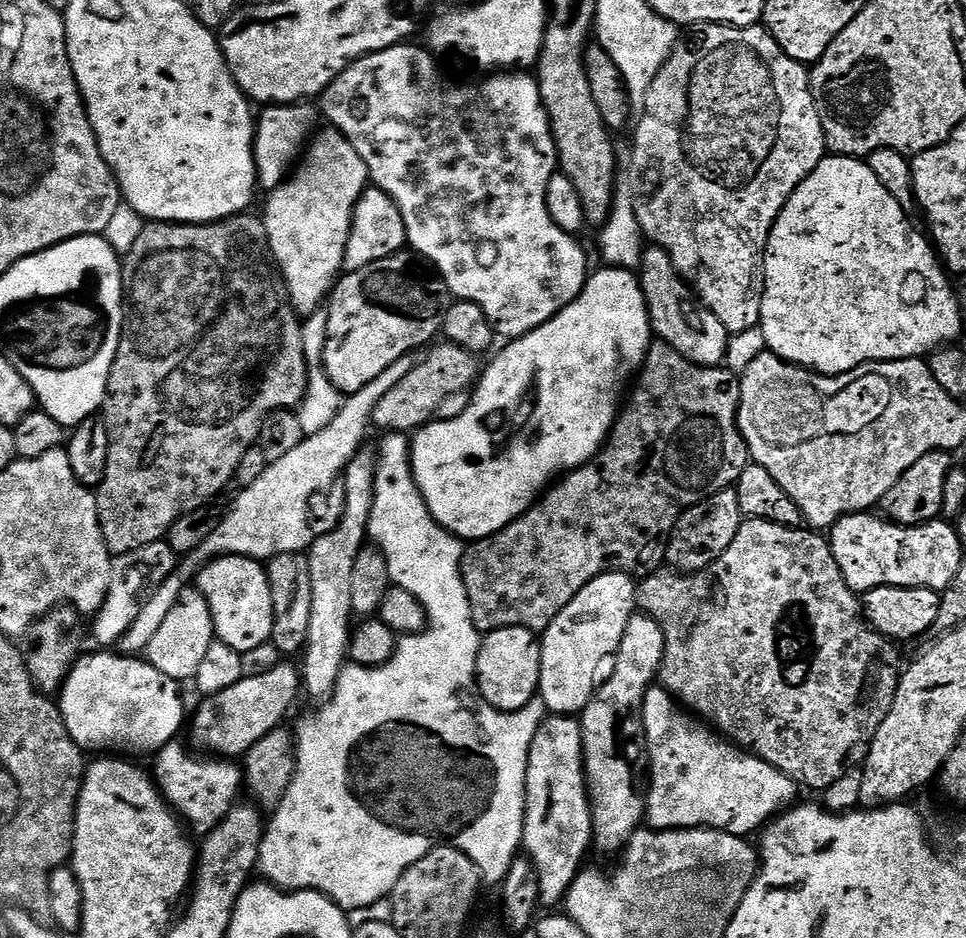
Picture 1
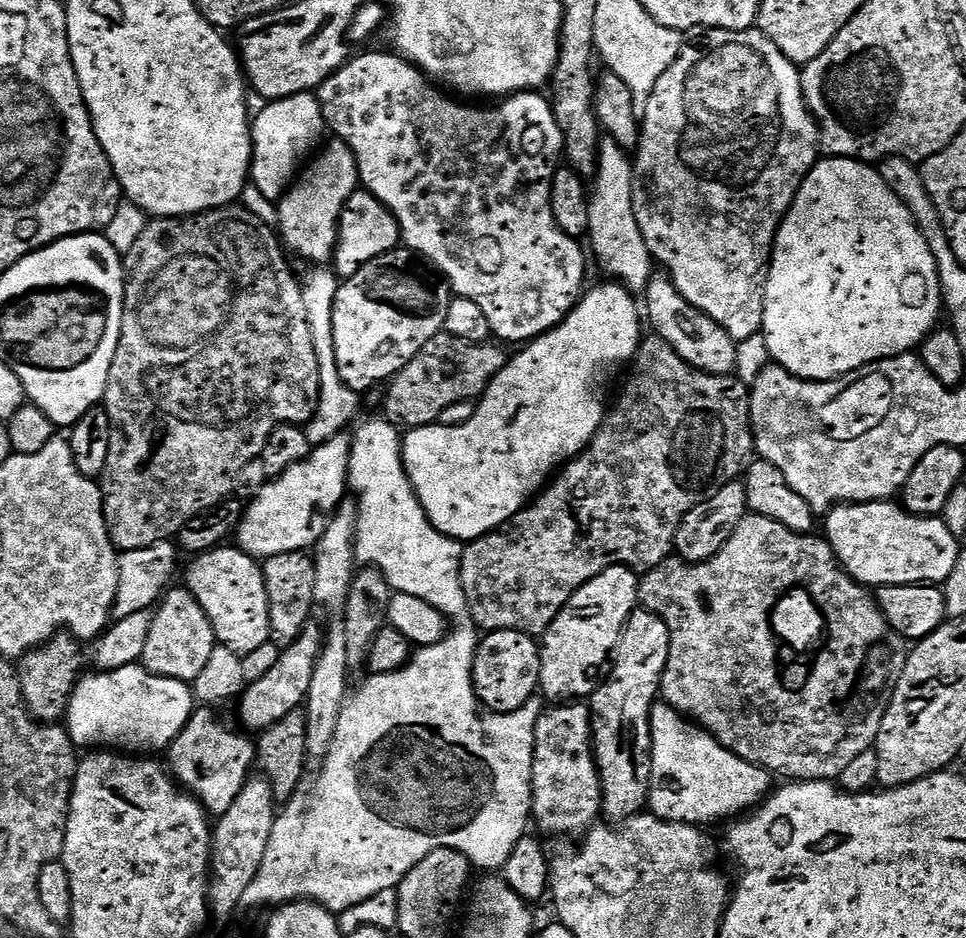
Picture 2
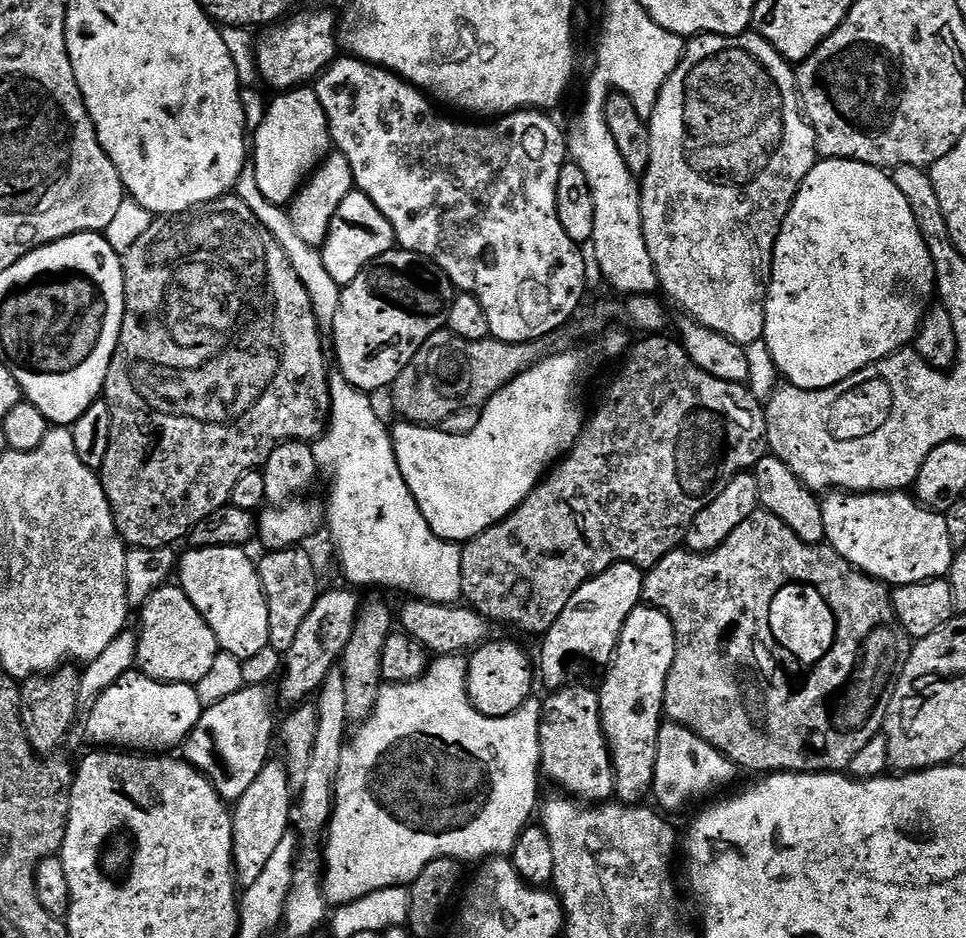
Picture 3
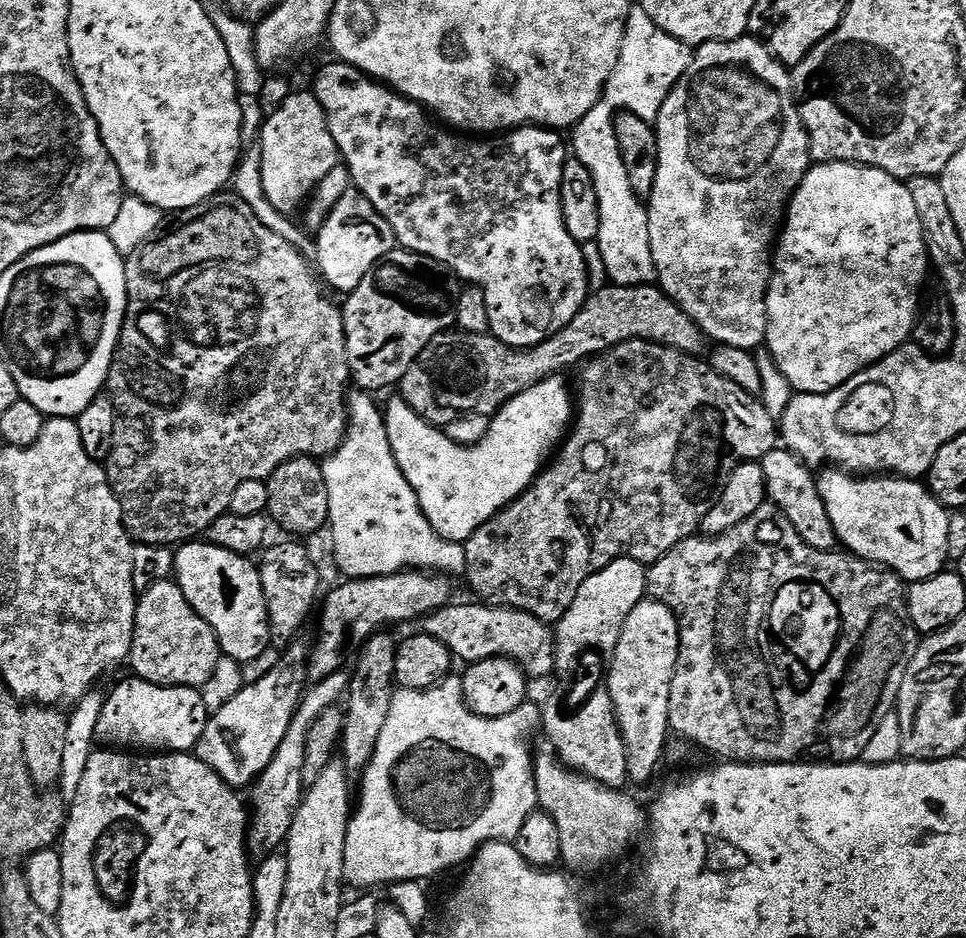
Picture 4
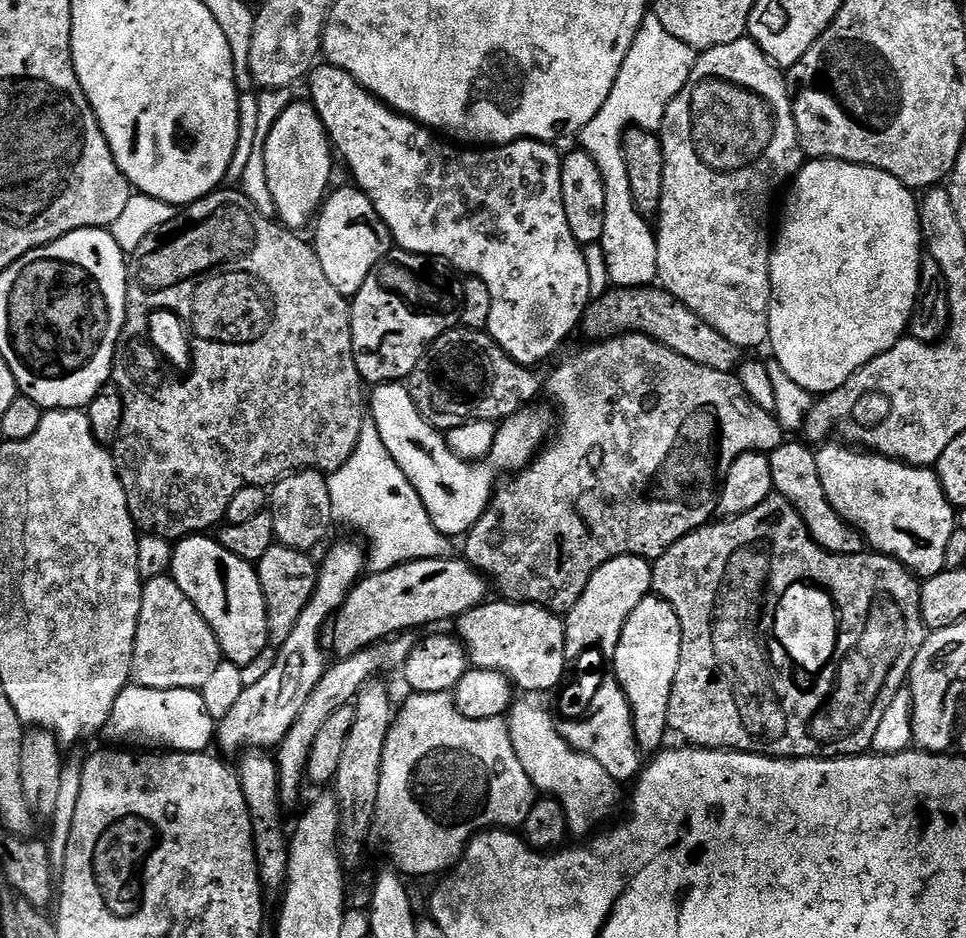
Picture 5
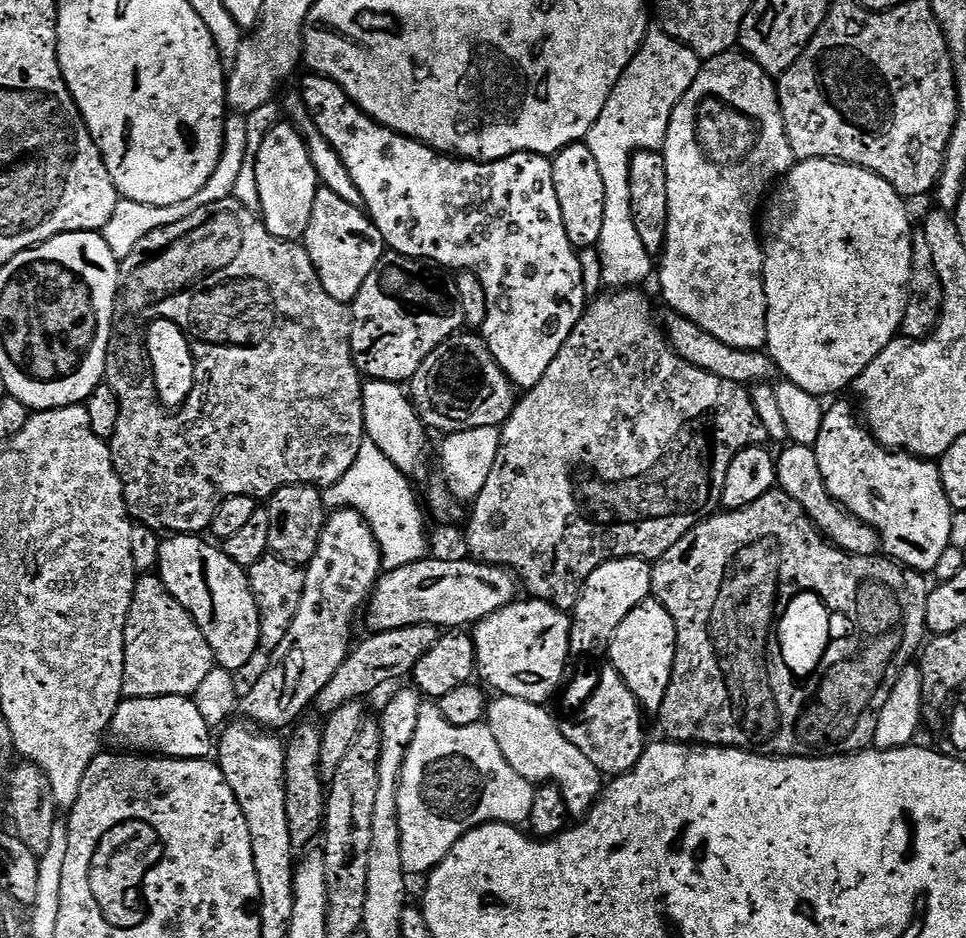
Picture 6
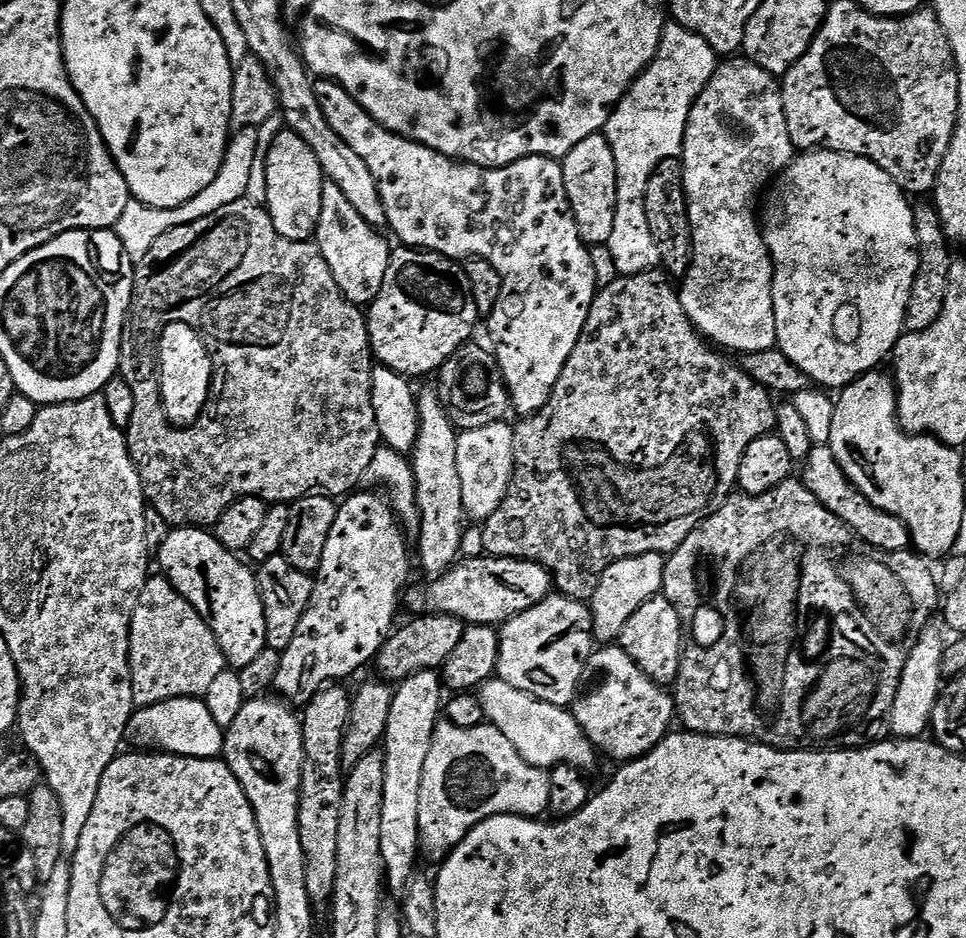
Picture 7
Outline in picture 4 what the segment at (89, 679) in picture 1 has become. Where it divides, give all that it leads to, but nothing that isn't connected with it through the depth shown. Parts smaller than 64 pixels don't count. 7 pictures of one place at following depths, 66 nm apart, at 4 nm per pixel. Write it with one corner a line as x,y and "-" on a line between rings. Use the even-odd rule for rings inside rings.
131,679
122,681
112,693
107,693
98,718
96,740
112,750
191,753
208,725
209,701
195,688
168,688
165,684

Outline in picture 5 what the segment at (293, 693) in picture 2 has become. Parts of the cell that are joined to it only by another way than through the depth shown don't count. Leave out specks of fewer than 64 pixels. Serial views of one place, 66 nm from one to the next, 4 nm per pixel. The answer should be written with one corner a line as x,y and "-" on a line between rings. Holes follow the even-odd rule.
445,558
443,560
412,560
409,564
400,564
396,568
391,568
385,572
372,572
371,574
365,575
363,579
357,583
356,587
353,588
352,592
346,598
346,602
340,607
340,611
336,613
334,617
334,625
336,629
332,632
332,644
336,647
336,656
343,658
345,656
353,656
362,651
363,648
370,648
374,644
387,641
389,638
395,637
397,634
408,634
413,630
412,628
424,628
427,624
440,624
443,620
449,620
449,622
455,621
462,614
466,614
471,608
478,608
481,604
485,603
489,599
488,588
490,592
490,584
487,579
481,573
477,572
467,560
463,558

